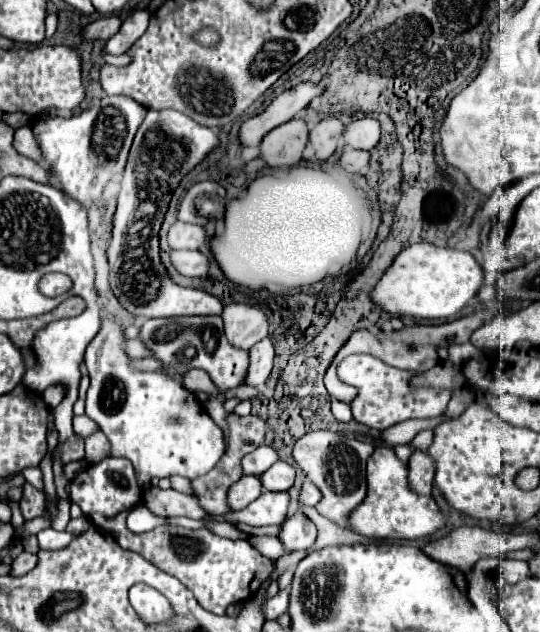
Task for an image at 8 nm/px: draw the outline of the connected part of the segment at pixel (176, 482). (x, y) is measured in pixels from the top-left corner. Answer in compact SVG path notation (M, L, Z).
M171 476L170 481L171 481L171 487L173 489L188 495L194 494L191 488L190 480L183 478L181 476Z

